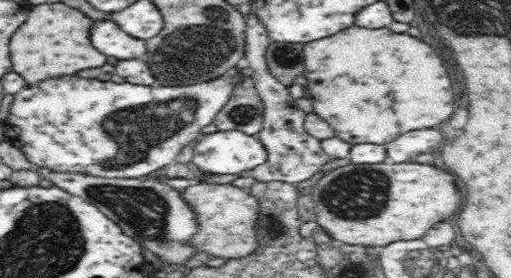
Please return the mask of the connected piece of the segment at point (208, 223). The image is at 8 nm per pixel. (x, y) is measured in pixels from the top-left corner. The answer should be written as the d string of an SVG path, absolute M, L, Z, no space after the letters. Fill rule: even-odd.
M197 181L195 185L184 189L184 201L190 201L190 208L197 217L198 231L192 237L192 245L196 246L198 255L208 258L222 257L226 260L243 258L256 251L257 221L260 205L256 197L248 191L238 189L234 185L210 185Z

